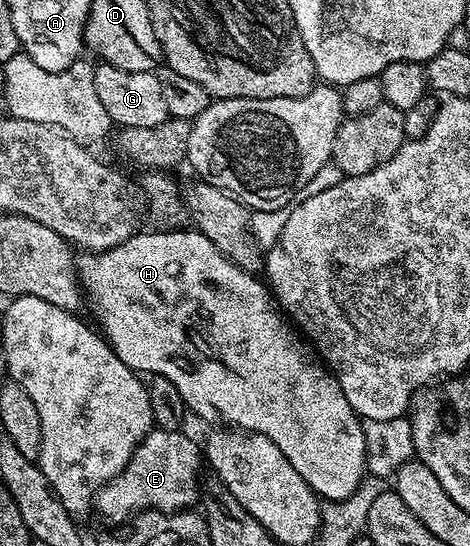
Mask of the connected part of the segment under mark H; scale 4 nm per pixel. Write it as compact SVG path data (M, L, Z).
M161 228L158 229L161 230L158 234L138 232L115 248L100 252L85 252L76 259L77 281L81 283L84 301L93 309L93 314L97 317L96 325L100 333L115 352L115 356L123 360L123 364L127 364L142 375L158 374L171 380L171 384L179 388L179 396L183 396L186 411L190 415L198 414L205 422L221 421L217 423L242 432L267 436L267 440L271 440L271 444L275 444L275 448L279 448L279 452L283 452L283 456L291 460L291 468L295 468L295 472L303 476L303 480L313 489L318 499L326 503L347 500L360 488L367 474L364 430L362 419L358 418L351 404L347 404L347 396L343 396L343 388L339 388L337 378L329 373L319 361L318 355L303 341L302 335L290 325L286 315L279 309L268 285L260 277L248 274L246 270L240 270L231 260L227 260L227 256L223 256L223 252L219 252L219 248L215 248L215 244L211 244L211 240L207 240L207 236L203 236L198 230L181 229Z

